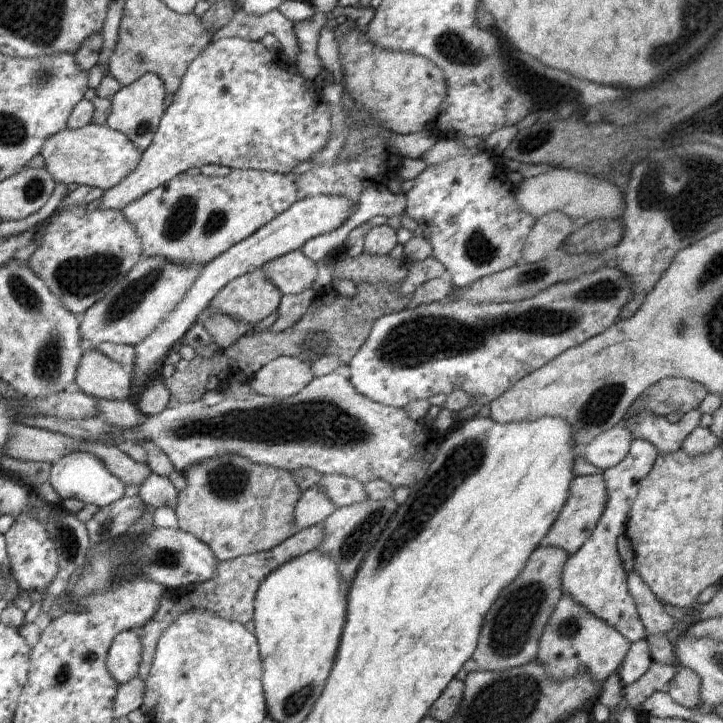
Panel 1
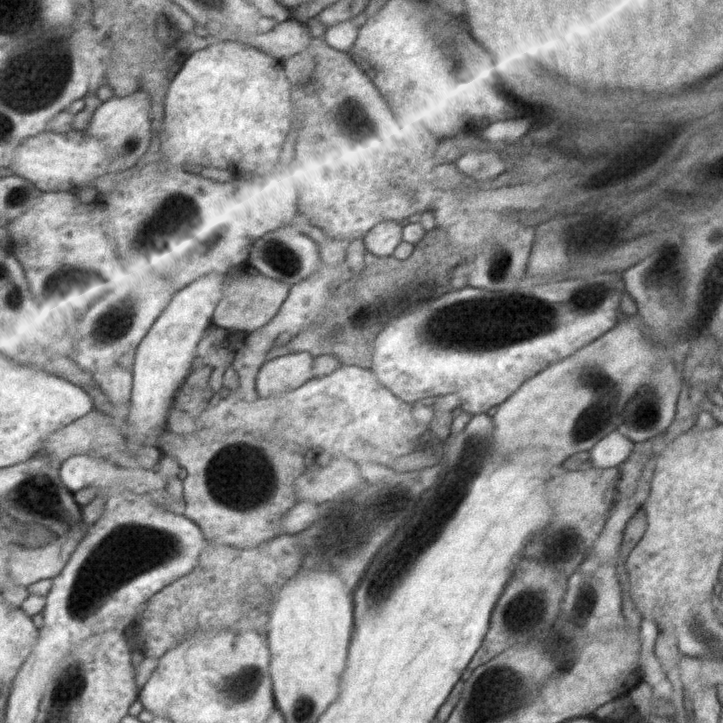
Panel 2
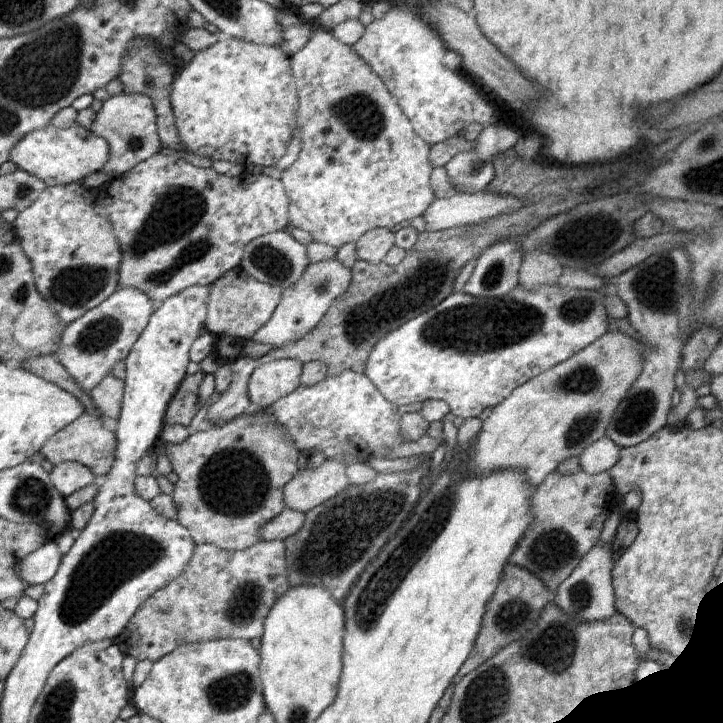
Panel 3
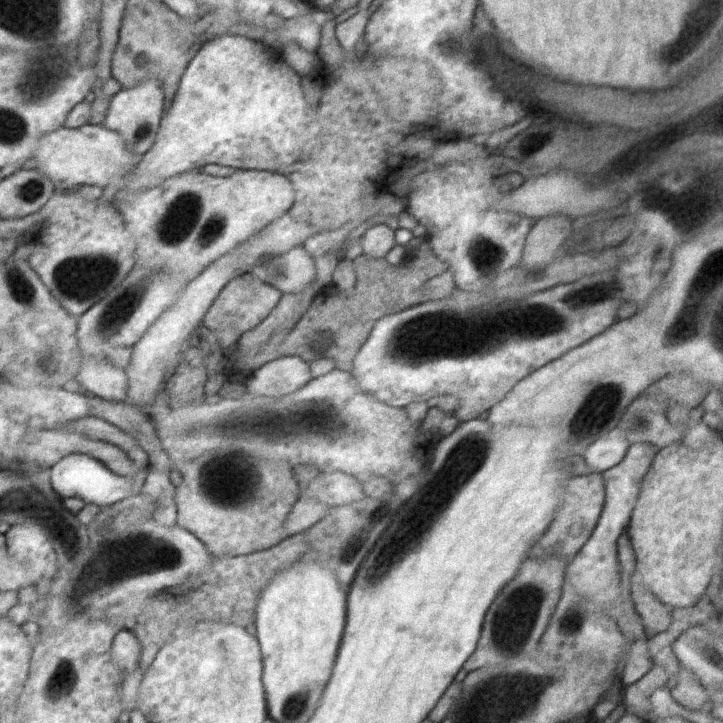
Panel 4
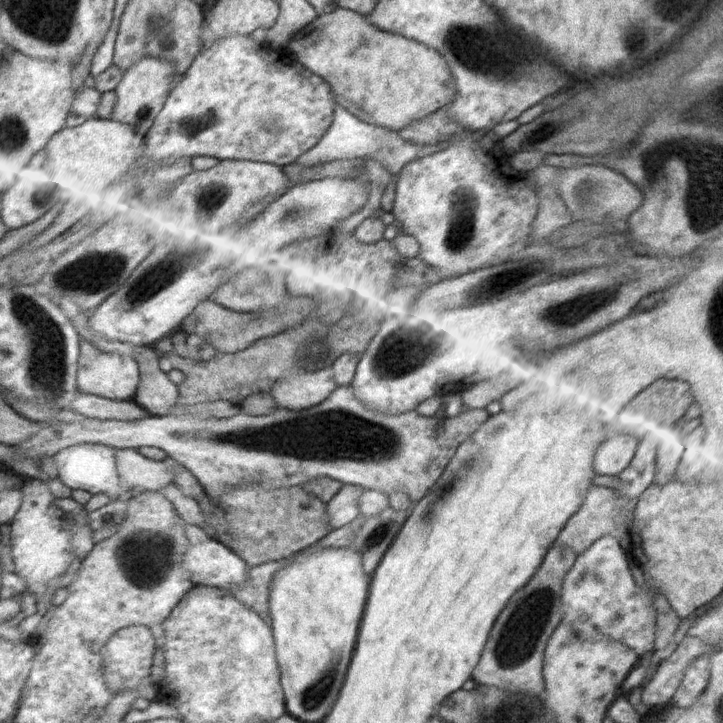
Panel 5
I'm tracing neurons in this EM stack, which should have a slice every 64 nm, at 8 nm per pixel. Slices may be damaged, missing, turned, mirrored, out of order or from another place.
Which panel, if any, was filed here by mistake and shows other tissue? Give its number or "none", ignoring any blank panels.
none

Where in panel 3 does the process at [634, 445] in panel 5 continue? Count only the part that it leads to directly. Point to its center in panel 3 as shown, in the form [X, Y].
[601, 456]

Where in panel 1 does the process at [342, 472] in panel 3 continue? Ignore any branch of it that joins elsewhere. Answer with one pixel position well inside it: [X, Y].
[343, 492]

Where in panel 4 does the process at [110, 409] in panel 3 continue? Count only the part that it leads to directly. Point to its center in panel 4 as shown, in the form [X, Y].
[96, 375]

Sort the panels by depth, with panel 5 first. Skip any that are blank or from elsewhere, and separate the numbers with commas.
5, 1, 4, 2, 3

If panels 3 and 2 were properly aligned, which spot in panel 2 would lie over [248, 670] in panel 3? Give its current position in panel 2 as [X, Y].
[256, 665]

